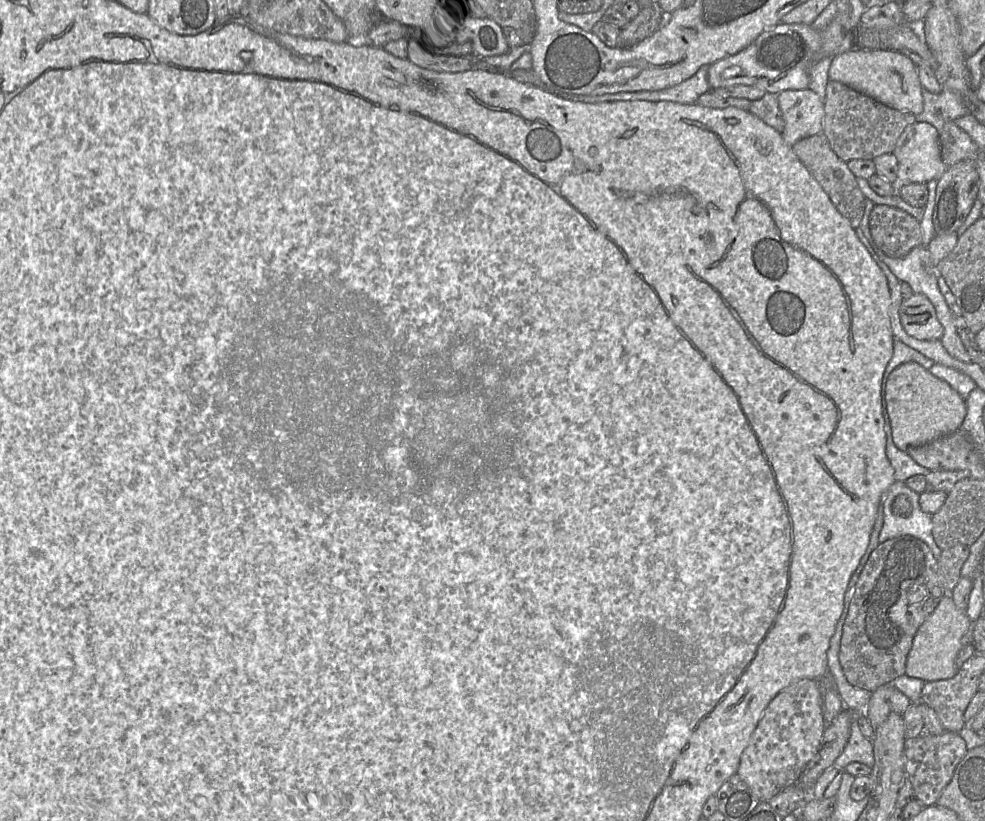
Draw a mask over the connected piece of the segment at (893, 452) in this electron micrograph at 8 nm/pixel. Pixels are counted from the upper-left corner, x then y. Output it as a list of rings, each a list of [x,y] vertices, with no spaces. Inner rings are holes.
[[[888,411],[885,413],[884,430],[886,434],[886,455],[894,469],[894,478],[896,481],[906,481],[915,475],[926,476],[930,470],[920,466],[905,451],[901,451],[893,442],[891,423]]]

